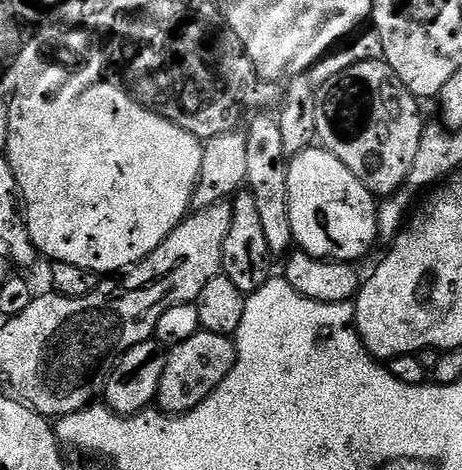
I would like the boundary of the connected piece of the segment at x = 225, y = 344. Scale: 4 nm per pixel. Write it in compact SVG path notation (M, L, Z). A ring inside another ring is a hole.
M200 331L192 335L192 339L184 339L184 343L169 346L164 375L160 375L160 387L156 405L163 413L177 415L194 409L213 389L232 371L236 363L236 351L231 338L215 333Z

